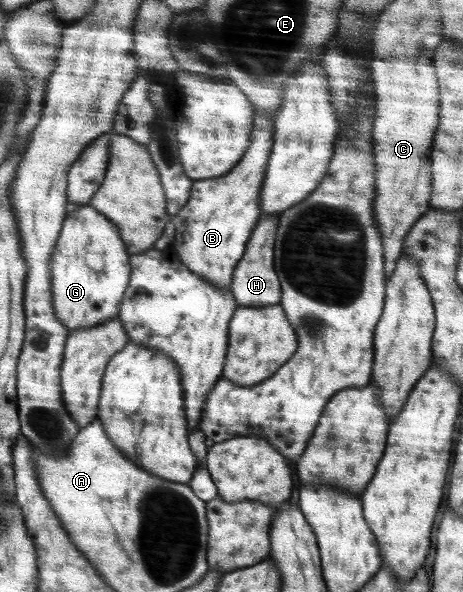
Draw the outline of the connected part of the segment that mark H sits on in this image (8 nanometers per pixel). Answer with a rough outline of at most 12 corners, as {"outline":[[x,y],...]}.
{"outline":[[281,213],[262,214],[230,290],[239,307],[281,301],[273,262]]}

